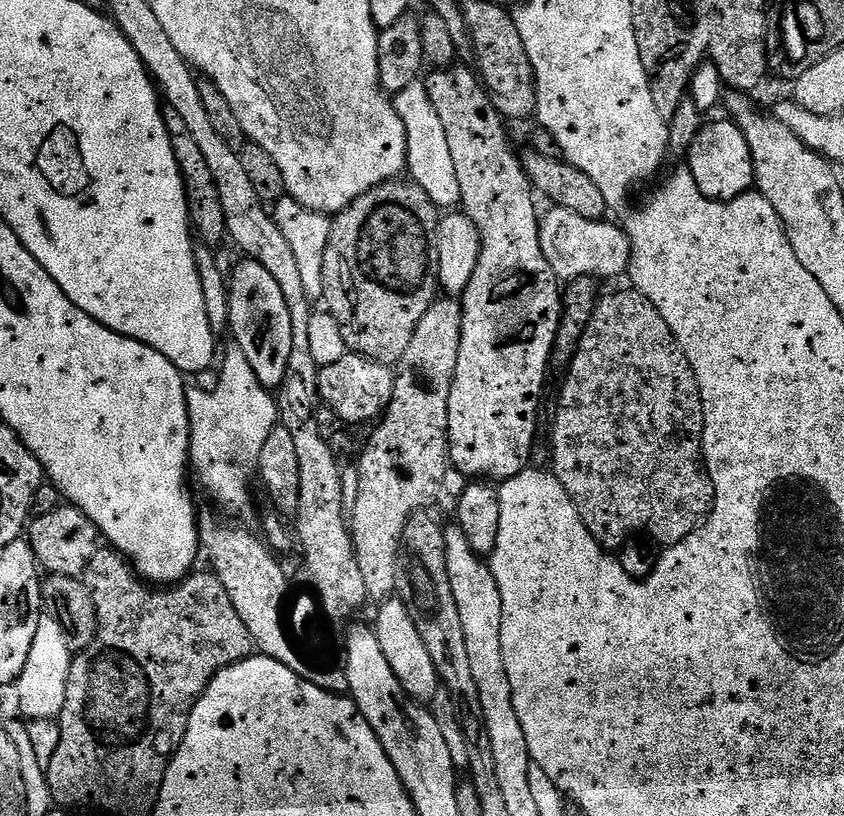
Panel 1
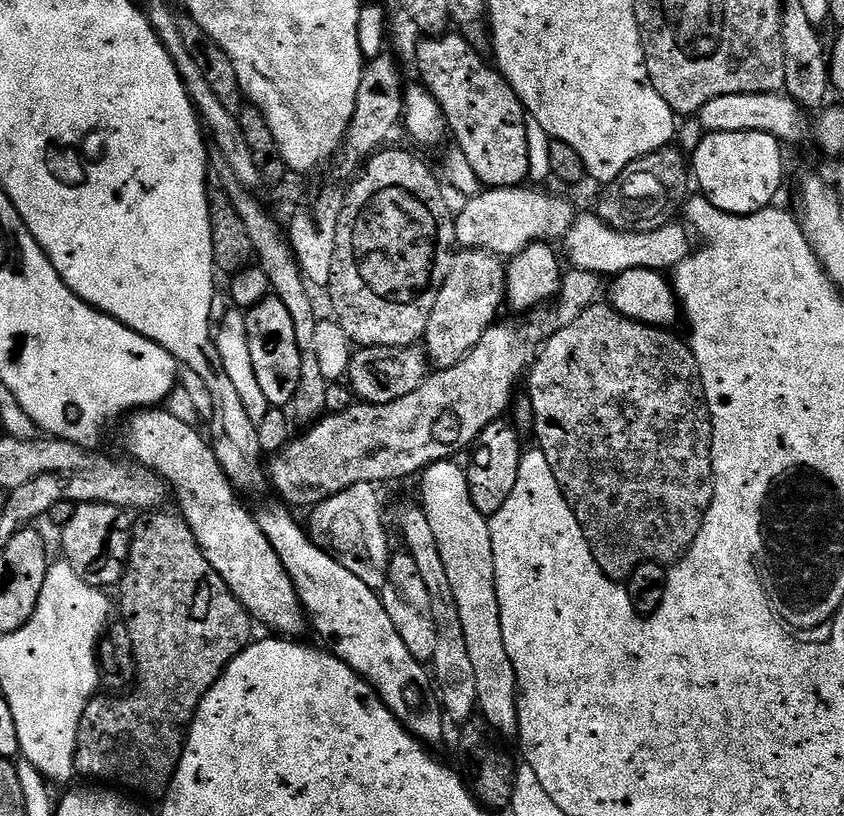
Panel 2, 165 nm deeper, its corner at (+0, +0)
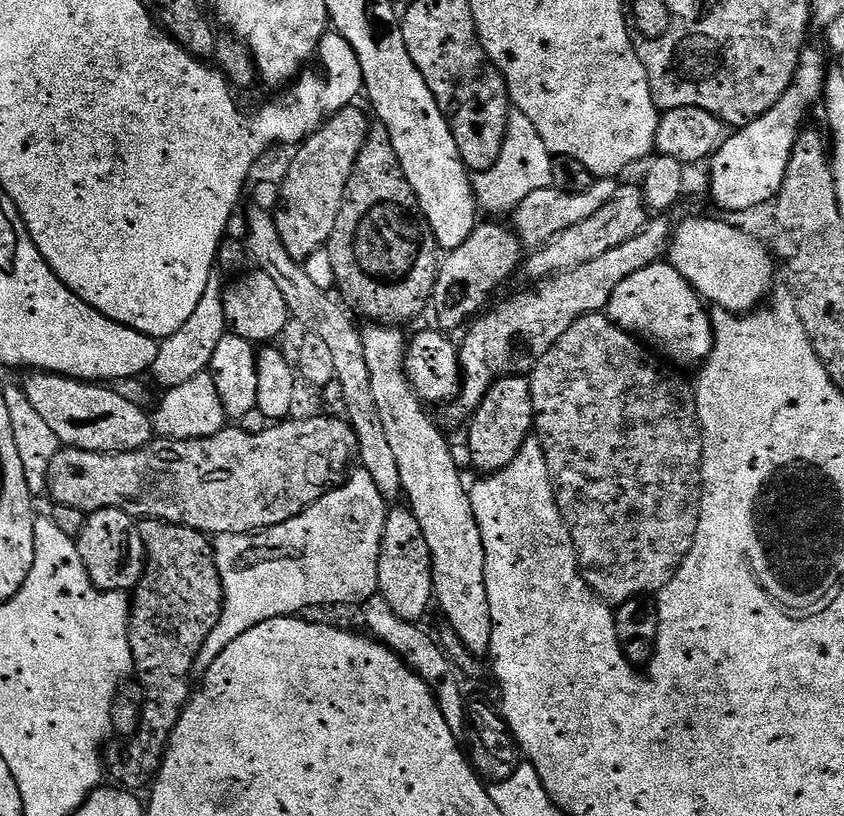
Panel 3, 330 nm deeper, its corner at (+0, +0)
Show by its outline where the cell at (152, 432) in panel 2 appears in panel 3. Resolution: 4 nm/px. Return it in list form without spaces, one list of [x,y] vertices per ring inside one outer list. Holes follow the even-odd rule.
[[[33,371],[22,387],[30,404],[38,410],[61,445],[69,448],[81,448],[87,452],[136,452],[145,448],[154,439],[154,420],[145,409],[126,402],[121,395],[115,394],[111,386],[101,386],[96,382],[74,380],[71,376],[58,376],[55,372]]]

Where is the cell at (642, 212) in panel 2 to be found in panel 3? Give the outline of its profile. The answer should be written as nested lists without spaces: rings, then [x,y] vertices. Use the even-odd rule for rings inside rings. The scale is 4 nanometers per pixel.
[[[632,184],[617,187],[616,197],[598,210],[591,218],[586,218],[586,222],[578,222],[578,226],[570,226],[562,234],[558,234],[545,244],[543,248],[535,249],[532,256],[527,257],[523,265],[522,272],[532,279],[532,282],[543,282],[561,272],[573,272],[578,266],[586,266],[594,258],[602,258],[606,250],[614,250],[614,246],[622,246],[622,242],[630,242],[643,230],[650,219],[650,209],[645,203],[644,189]]]

